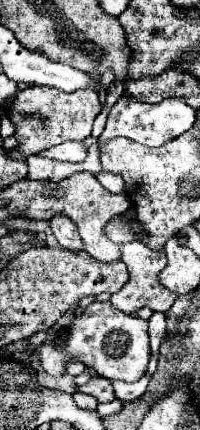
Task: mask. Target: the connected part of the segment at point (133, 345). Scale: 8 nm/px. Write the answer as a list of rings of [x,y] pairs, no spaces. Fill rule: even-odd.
[[[94,301],[84,309],[82,317],[76,317],[70,323],[66,347],[40,345],[36,347],[36,351],[44,371],[52,377],[60,377],[66,369],[68,359],[74,357],[110,381],[136,382],[146,373],[148,361],[150,361],[148,321],[138,319],[134,315],[126,315],[120,309],[112,307],[112,303]]]

